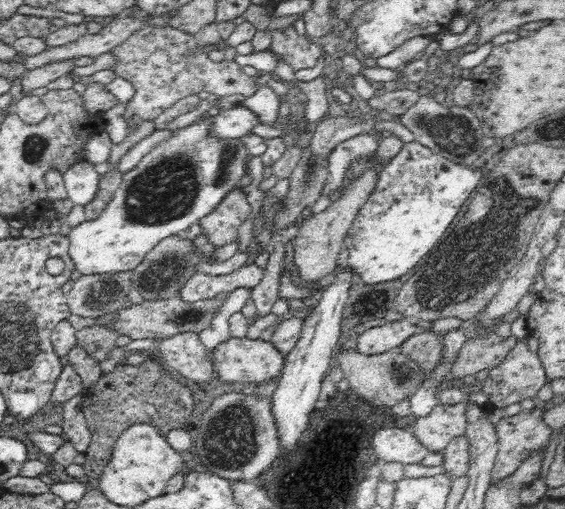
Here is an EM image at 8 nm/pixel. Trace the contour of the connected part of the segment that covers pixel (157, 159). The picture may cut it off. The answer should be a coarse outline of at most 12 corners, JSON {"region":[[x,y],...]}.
{"region":[[198,118],[74,226],[82,275],[132,271],[247,174]]}

